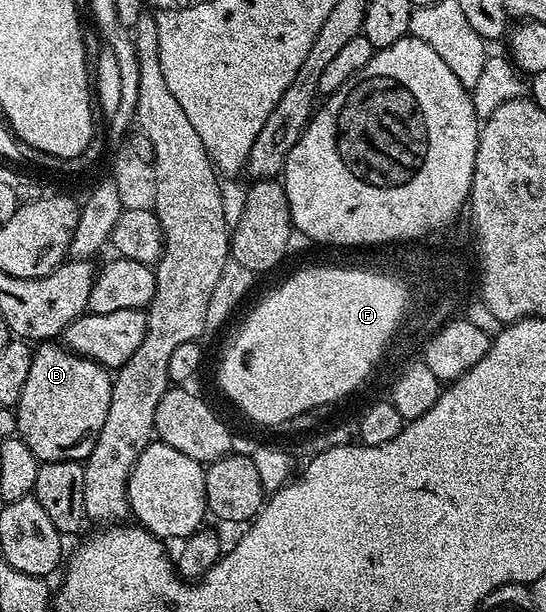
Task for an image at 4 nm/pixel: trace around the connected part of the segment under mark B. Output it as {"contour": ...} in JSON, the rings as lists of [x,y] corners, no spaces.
{"contour":[[[42,341],[34,347],[32,357],[32,370],[28,373],[28,382],[24,385],[24,393],[20,393],[20,401],[17,405],[18,412],[18,435],[26,442],[28,449],[42,463],[48,461],[85,461],[92,453],[92,445],[96,445],[96,437],[100,437],[100,429],[104,429],[104,417],[108,417],[108,401],[112,401],[112,375],[107,368],[100,366],[96,361],[86,359],[82,355],[67,349],[58,341]]]}

